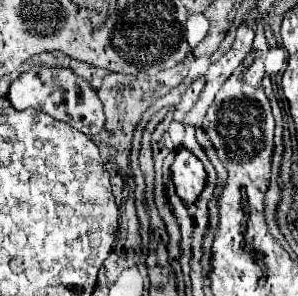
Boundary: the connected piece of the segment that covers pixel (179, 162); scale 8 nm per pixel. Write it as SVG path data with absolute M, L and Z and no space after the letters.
M178 148L174 162L170 166L172 172L172 182L176 188L176 194L184 200L194 204L194 200L198 200L204 184L206 184L206 172L202 168L202 162L198 162L198 158L188 152L186 148Z

